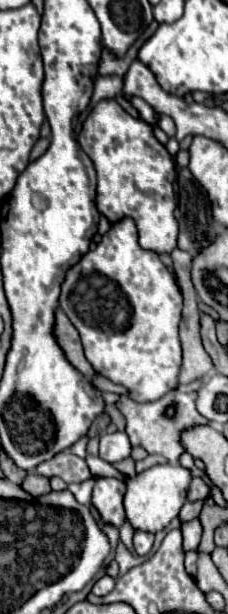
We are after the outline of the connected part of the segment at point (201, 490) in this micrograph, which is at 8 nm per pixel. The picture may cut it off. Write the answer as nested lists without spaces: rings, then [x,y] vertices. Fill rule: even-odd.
[[[194,478],[194,480],[192,480],[190,492],[188,492],[188,500],[190,500],[190,502],[196,502],[196,500],[206,502],[206,500],[208,500],[208,486],[206,486],[200,478]]]

